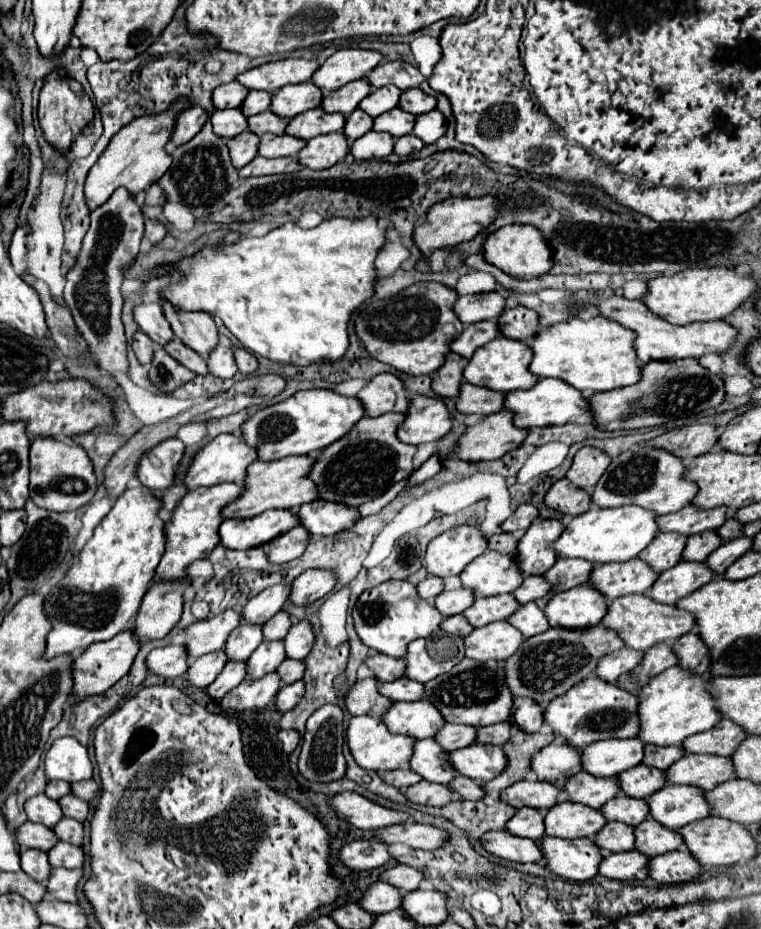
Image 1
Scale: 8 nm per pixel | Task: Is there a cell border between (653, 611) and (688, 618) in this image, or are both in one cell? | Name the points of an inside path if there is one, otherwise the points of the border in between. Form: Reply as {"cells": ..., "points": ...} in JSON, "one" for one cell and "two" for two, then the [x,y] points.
{"cells":"one","points":[[671,613]]}

